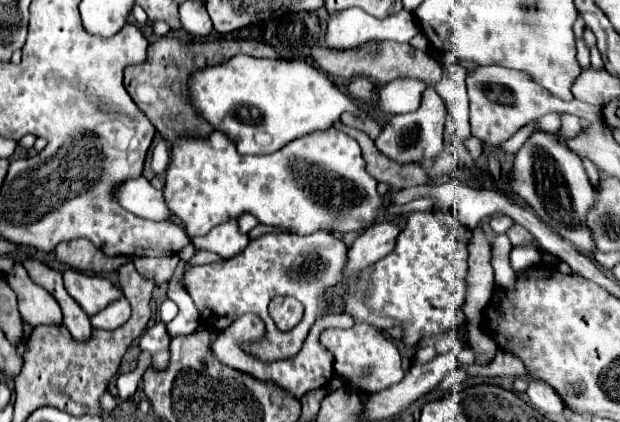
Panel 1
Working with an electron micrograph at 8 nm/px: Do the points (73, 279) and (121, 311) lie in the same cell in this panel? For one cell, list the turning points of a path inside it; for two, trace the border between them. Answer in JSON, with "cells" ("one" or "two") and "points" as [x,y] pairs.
{"cells":"two","points":[[90,318],[105,309],[109,303],[120,299],[122,296]]}

